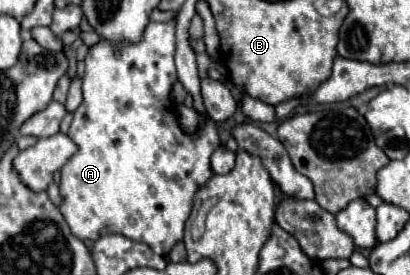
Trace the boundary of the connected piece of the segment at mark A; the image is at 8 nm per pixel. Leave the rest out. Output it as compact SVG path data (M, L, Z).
M175 21L169 23L149 23L143 39L137 45L123 45L121 49L121 57L117 59L113 53L113 47L109 45L109 41L99 41L95 47L89 49L87 59L85 59L85 77L83 77L83 103L79 105L79 109L73 115L73 123L69 129L69 137L71 141L75 141L77 145L77 153L63 165L61 169L61 213L69 223L69 229L75 237L79 237L81 241L85 239L99 239L101 235L107 233L121 233L133 241L141 241L147 243L157 255L167 257L171 247L183 239L183 231L185 231L185 221L191 215L191 205L195 199L195 193L215 175L211 169L211 153L221 145L219 139L219 131L217 131L217 123L211 121L211 117L205 119L205 125L199 125L199 129L195 133L183 133L183 129L179 127L179 121L171 109L171 87L177 81L176 67L173 63L173 55L175 55Z

